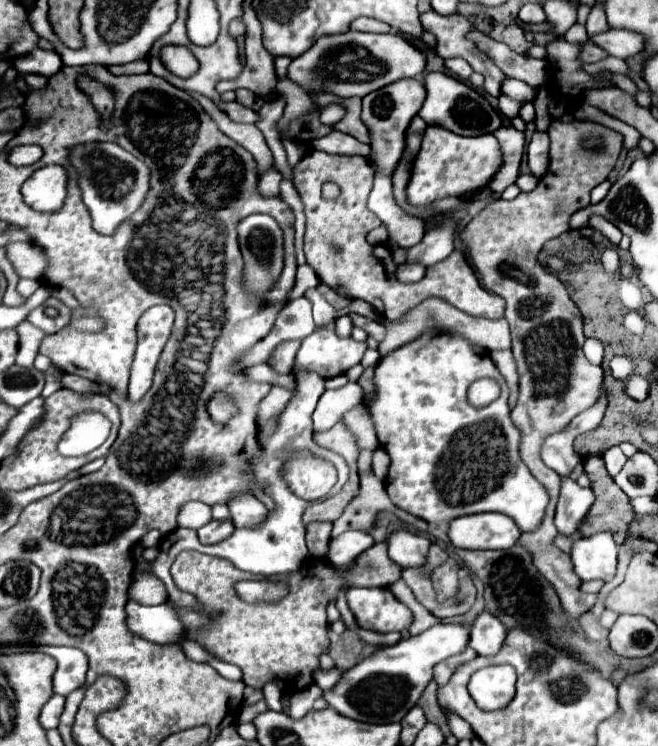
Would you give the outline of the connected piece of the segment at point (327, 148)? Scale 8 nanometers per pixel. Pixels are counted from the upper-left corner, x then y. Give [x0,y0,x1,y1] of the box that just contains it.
[311,131,371,161]

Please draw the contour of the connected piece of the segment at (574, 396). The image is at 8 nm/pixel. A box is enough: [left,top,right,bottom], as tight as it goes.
[459,119,623,617]

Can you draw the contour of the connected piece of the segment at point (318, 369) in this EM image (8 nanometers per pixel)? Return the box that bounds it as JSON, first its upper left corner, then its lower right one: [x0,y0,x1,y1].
[295,327,367,379]

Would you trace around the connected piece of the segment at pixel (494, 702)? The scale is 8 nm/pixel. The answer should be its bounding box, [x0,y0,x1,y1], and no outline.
[469,665,515,711]

